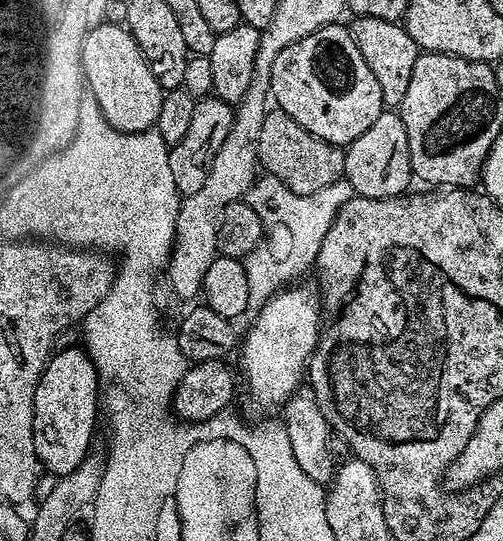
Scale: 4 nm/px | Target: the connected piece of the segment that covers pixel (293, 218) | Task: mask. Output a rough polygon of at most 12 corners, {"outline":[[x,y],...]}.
{"outline":[[277,179],[259,213],[261,244],[243,260],[250,308],[316,264],[337,210],[339,181],[310,195]]}

